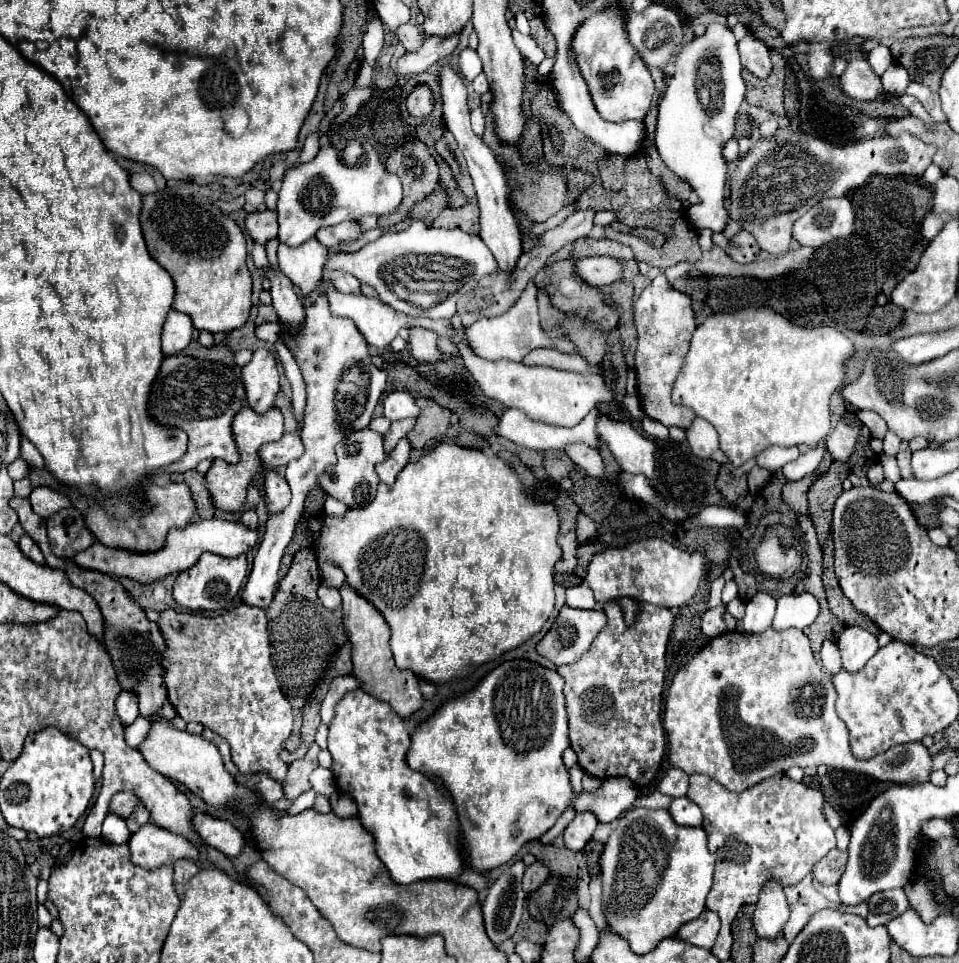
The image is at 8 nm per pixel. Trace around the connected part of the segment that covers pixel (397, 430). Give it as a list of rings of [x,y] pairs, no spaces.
[[[405,418],[405,420],[397,420],[397,422],[393,422],[391,424],[391,428],[387,430],[387,434],[383,436],[383,444],[385,444],[385,452],[389,454],[393,448],[395,448],[395,444],[403,438],[403,436],[407,436],[407,432],[415,426],[415,418]]]

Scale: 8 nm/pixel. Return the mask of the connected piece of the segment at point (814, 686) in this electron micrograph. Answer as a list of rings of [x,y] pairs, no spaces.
[[[765,630],[761,634],[725,632],[709,640],[677,674],[665,698],[663,726],[669,740],[669,762],[685,774],[707,774],[733,792],[747,790],[757,782],[787,772],[793,766],[829,766],[857,772],[881,782],[909,784],[927,782],[933,766],[931,752],[921,742],[901,744],[869,760],[853,758],[847,740],[847,726],[835,712],[835,688],[831,678],[817,666],[809,638],[797,630]]]

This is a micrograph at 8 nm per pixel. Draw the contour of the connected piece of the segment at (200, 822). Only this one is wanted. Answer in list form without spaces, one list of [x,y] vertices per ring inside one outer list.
[[[195,814],[193,826],[209,846],[217,848],[227,858],[237,858],[245,846],[241,832],[227,820],[219,820],[209,814]]]

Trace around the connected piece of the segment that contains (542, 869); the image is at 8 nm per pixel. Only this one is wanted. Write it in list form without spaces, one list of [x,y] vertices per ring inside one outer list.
[[[535,860],[533,864],[529,864],[525,868],[525,874],[523,874],[523,890],[527,894],[531,894],[533,890],[537,890],[541,886],[541,882],[545,882],[549,878],[549,866],[541,860]]]

